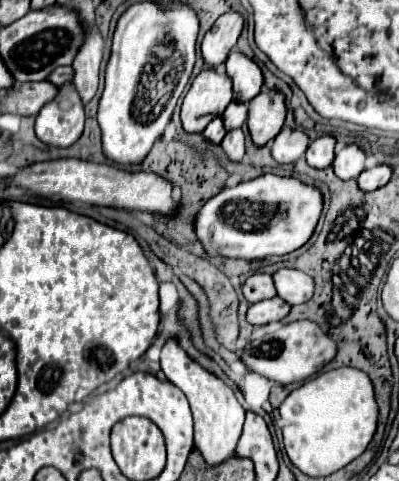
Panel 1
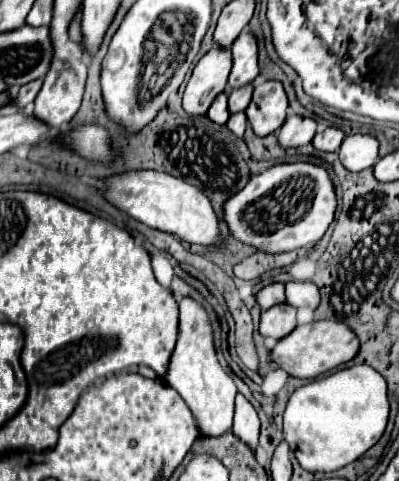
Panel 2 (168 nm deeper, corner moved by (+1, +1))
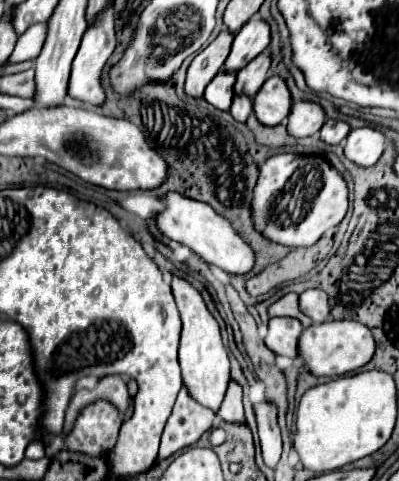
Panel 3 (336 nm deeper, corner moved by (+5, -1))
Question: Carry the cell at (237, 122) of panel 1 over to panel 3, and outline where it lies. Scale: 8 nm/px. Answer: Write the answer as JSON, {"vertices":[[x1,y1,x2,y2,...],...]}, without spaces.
{"vertices":[[260,53,254,57,238,75,234,83,234,93,236,95,248,95,254,97,256,91,262,87,262,83,268,77,268,67,270,67,270,55]]}

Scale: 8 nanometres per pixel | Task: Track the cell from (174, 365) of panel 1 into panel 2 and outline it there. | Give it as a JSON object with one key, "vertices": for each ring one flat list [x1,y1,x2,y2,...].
{"vertices":[[192,297,180,299,180,335,170,359,166,381,188,403,194,419,200,425,198,429,202,435,218,437,220,433,226,433,228,429,232,429,234,397,238,391,232,377,218,363,208,311]]}

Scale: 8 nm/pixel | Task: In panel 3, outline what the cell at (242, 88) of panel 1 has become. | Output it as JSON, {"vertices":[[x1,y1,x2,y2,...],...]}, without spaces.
{"vertices":[[260,15,250,17,250,21,234,35,232,51,224,63,224,73,238,73,248,61,258,57,270,43,270,27,260,19]]}

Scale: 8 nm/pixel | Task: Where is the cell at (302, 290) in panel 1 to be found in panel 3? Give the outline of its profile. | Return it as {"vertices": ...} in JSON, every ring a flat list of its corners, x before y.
{"vertices":[[306,289,298,297,300,311,312,319,312,323,322,323,328,319,328,297,322,289]]}

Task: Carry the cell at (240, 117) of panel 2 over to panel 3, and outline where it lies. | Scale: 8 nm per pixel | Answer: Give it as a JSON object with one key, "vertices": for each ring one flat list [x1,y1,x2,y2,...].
{"vertices":[[236,95,232,101,232,107,230,107,230,115,234,117,234,121,244,123,250,113,252,113,252,99,244,97,244,95]]}

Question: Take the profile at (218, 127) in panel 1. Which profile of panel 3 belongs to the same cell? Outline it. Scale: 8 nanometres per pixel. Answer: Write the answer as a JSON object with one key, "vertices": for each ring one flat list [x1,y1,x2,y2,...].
{"vertices":[[224,73,216,75,216,79,206,87,204,99,218,111,228,111,234,97,234,91,232,91,234,81,236,81,236,75,224,75]]}

